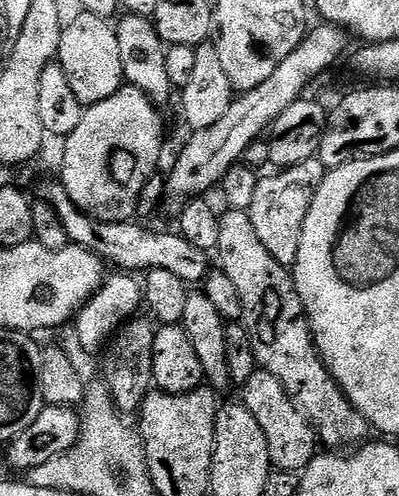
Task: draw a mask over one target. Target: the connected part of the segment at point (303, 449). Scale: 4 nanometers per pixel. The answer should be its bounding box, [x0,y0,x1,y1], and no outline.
[242,368,318,471]

